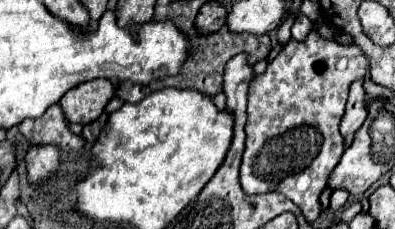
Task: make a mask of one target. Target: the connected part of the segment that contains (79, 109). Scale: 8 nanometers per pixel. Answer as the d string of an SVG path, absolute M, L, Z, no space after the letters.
M95 78L65 92L59 104L69 122L89 124L101 116L103 108L111 98L113 98L113 84L105 78Z

